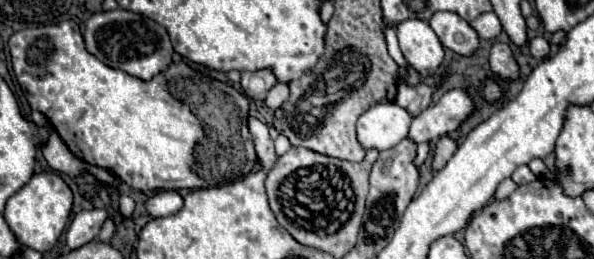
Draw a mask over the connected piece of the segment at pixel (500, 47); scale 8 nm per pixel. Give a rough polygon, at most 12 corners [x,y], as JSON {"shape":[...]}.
{"shape":[[493,44],[489,64],[503,80],[519,76],[511,48]]}

